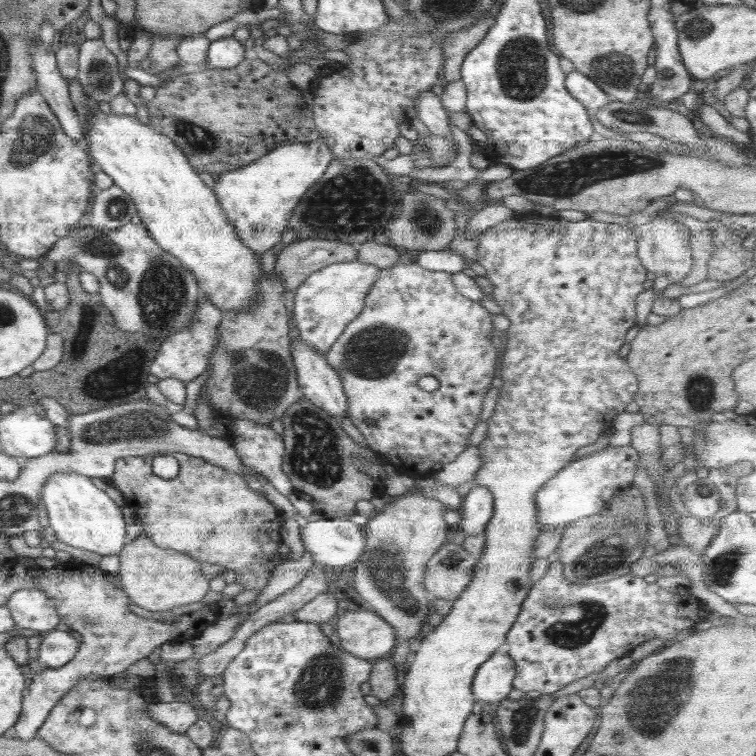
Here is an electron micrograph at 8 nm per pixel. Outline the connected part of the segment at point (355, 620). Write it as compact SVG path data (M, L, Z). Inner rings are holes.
M366 609L342 614L336 622L336 634L344 650L368 660L390 652L396 640L393 627Z

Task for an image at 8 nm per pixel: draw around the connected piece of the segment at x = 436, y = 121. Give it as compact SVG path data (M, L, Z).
M432 91L423 93L415 103L418 110L418 118L435 138L453 142L453 135L448 126L448 117L441 100Z

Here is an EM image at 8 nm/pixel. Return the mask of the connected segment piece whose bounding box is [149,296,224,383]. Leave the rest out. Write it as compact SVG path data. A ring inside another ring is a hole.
M208 297L199 298L196 307L194 307L194 313L192 313L192 319L190 319L190 325L186 327L186 330L178 330L170 338L162 341L149 372L159 380L176 378L184 383L194 380L205 372L208 368L208 358L217 348L218 326L222 322L223 311L212 304Z

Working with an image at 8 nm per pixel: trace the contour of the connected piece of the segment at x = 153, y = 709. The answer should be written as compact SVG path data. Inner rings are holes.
M173 701L157 702L146 705L146 716L166 726L168 730L185 733L201 716L200 708L191 703Z

